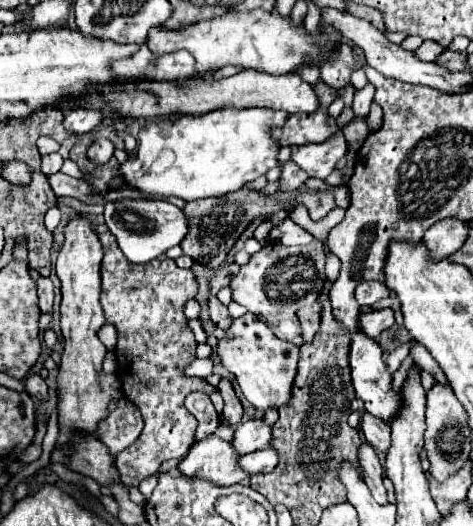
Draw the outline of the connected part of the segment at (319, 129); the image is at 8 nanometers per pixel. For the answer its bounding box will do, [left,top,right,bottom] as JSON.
[272,80,340,146]

